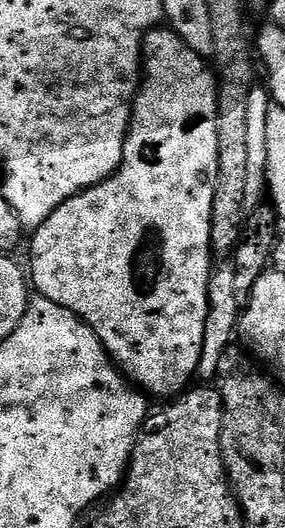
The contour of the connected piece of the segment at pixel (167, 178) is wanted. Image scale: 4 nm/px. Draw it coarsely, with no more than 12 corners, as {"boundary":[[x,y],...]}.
{"boundary":[[144,36],[121,166],[31,240],[144,393],[196,379],[216,73]]}

